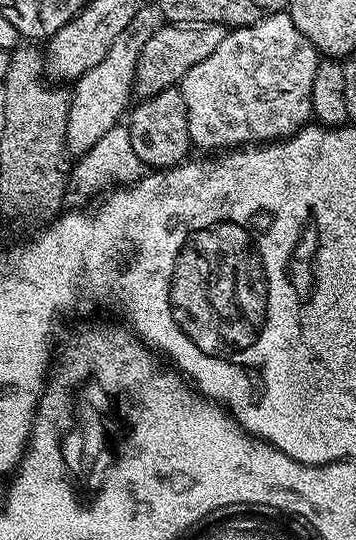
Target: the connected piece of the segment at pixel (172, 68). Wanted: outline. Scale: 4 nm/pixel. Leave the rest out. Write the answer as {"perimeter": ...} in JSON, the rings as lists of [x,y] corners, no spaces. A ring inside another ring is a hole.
{"perimeter":[[[167,23],[149,37],[145,49],[141,49],[141,57],[135,74],[134,94],[139,97],[156,95],[165,89],[182,84],[185,73],[193,69],[193,65],[201,65],[209,53],[215,52],[217,45],[225,41],[228,28],[221,23]]]}

